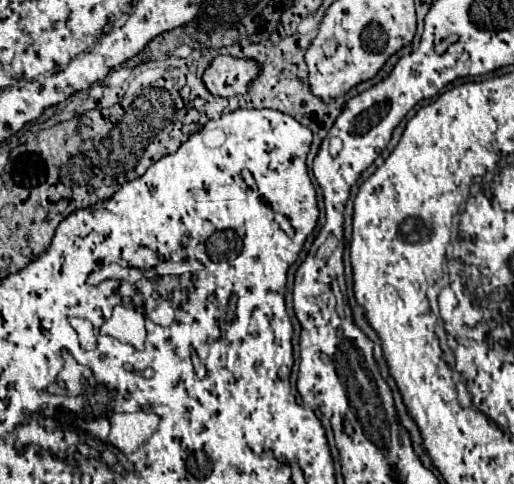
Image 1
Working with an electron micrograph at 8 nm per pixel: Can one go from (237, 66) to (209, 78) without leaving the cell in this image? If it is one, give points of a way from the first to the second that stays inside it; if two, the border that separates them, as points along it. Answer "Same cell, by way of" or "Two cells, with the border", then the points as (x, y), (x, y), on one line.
Same cell, by way of (223, 74)

